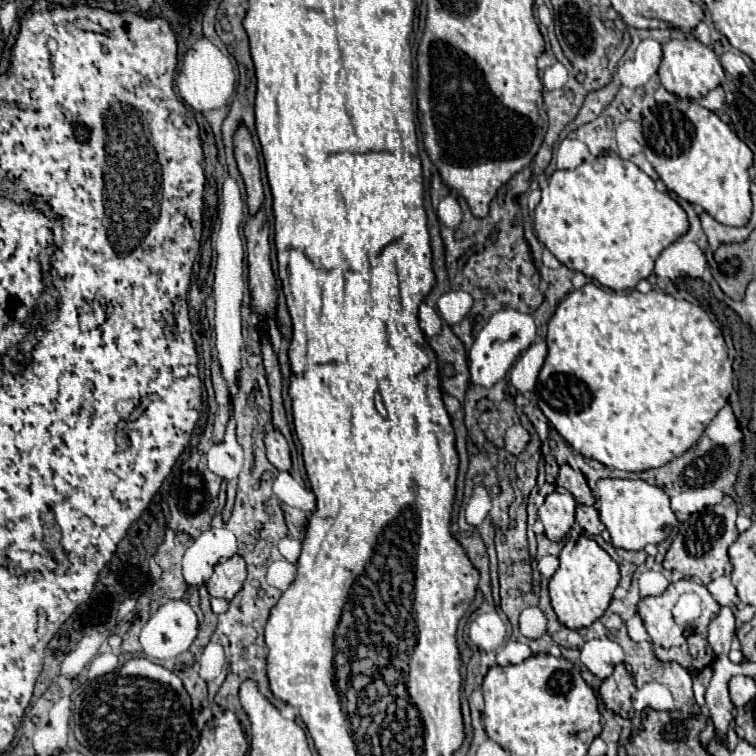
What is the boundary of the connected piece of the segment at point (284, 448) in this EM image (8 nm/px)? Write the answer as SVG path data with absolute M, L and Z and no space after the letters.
M272 429L266 433L264 443L266 443L266 453L270 463L280 471L290 471L292 461L290 461L290 449L284 435L278 429Z

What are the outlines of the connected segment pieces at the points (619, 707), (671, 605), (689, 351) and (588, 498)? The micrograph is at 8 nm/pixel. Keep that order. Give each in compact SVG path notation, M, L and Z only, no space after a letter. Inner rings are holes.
M620 663L616 665L614 673L602 681L600 685L600 697L606 705L606 709L614 711L616 715L624 717L624 719L632 719L634 717L634 707L632 707L632 691L634 691L634 679L628 673L628 669Z
M690 579L670 583L662 595L644 597L638 603L638 615L642 617L644 627L652 639L654 655L660 661L676 661L688 671L700 671L712 663L714 653L708 645L708 625L718 613L720 605L714 601L708 589L702 583ZM686 629L692 629L694 633L686 637L684 635Z
M588 283L588 285L580 287L580 289L574 289L556 307L556 313L552 315L552 319L548 323L546 343L548 343L548 357L546 357L544 367L542 367L540 375L538 375L538 383L536 383L538 401L536 401L536 405L546 415L546 419L554 425L554 429L576 451L580 451L588 459L600 461L602 465L606 465L610 469L646 471L646 469L662 467L668 461L680 457L684 451L688 451L698 441L698 437L704 433L708 423L728 403L730 391L734 390L732 384L734 379L732 361L728 356L728 349L726 349L726 343L724 343L722 331L712 323L712 319L706 315L706 311L700 305L674 299L672 295L666 295L666 293L656 291L656 289L652 289L646 295L638 293L638 291L618 293L618 291L602 289L602 287L594 285L594 283Z
M562 465L560 467L556 483L560 487L564 487L566 491L570 491L578 503L582 503L582 505L594 505L594 495L590 491L584 475L580 471L572 469L570 465Z

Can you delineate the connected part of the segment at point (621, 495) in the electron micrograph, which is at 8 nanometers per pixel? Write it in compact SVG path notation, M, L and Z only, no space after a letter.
M600 479L596 485L598 497L598 513L604 523L610 541L618 549L638 551L648 543L658 545L670 535L670 529L676 525L676 515L670 509L668 495L656 485L648 485L642 479Z

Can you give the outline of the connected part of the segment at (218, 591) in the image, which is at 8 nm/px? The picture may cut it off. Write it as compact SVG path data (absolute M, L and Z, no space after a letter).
M234 555L214 567L214 573L208 579L206 587L212 597L222 597L230 601L242 589L244 579L246 579L246 563L240 555Z

